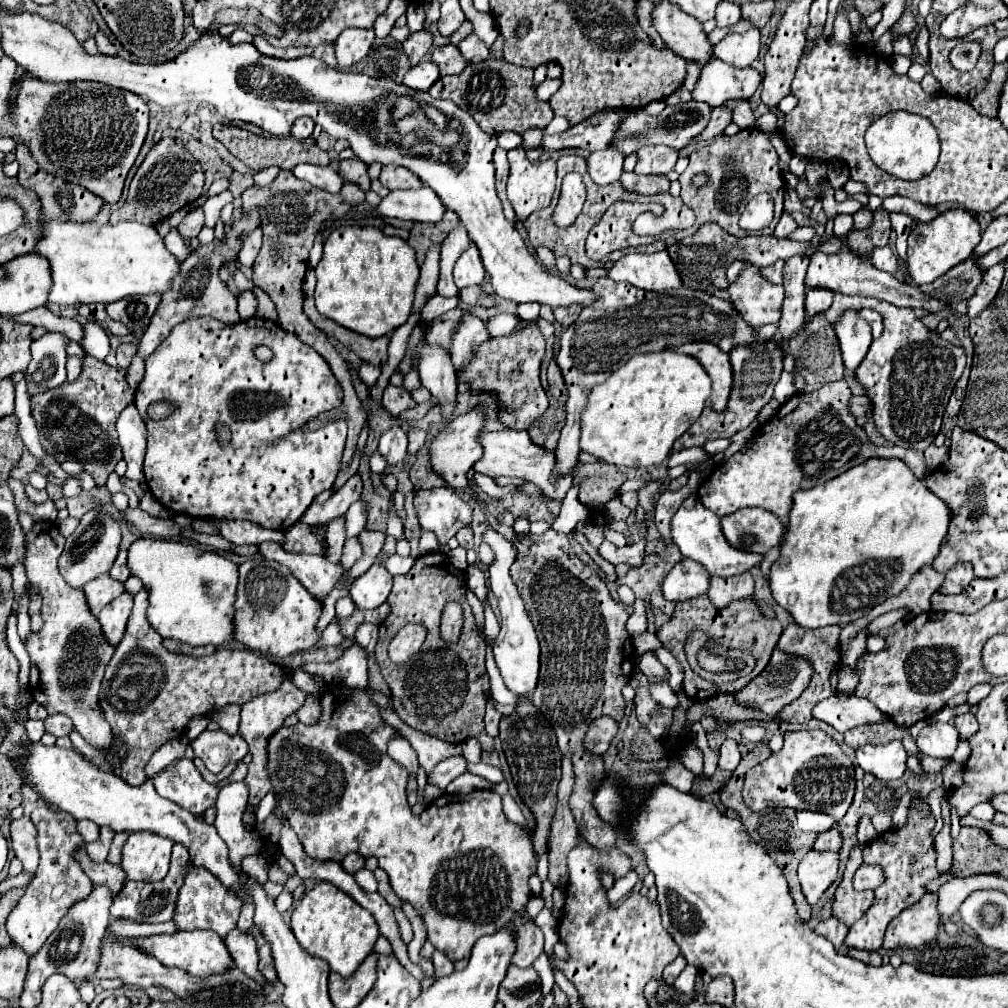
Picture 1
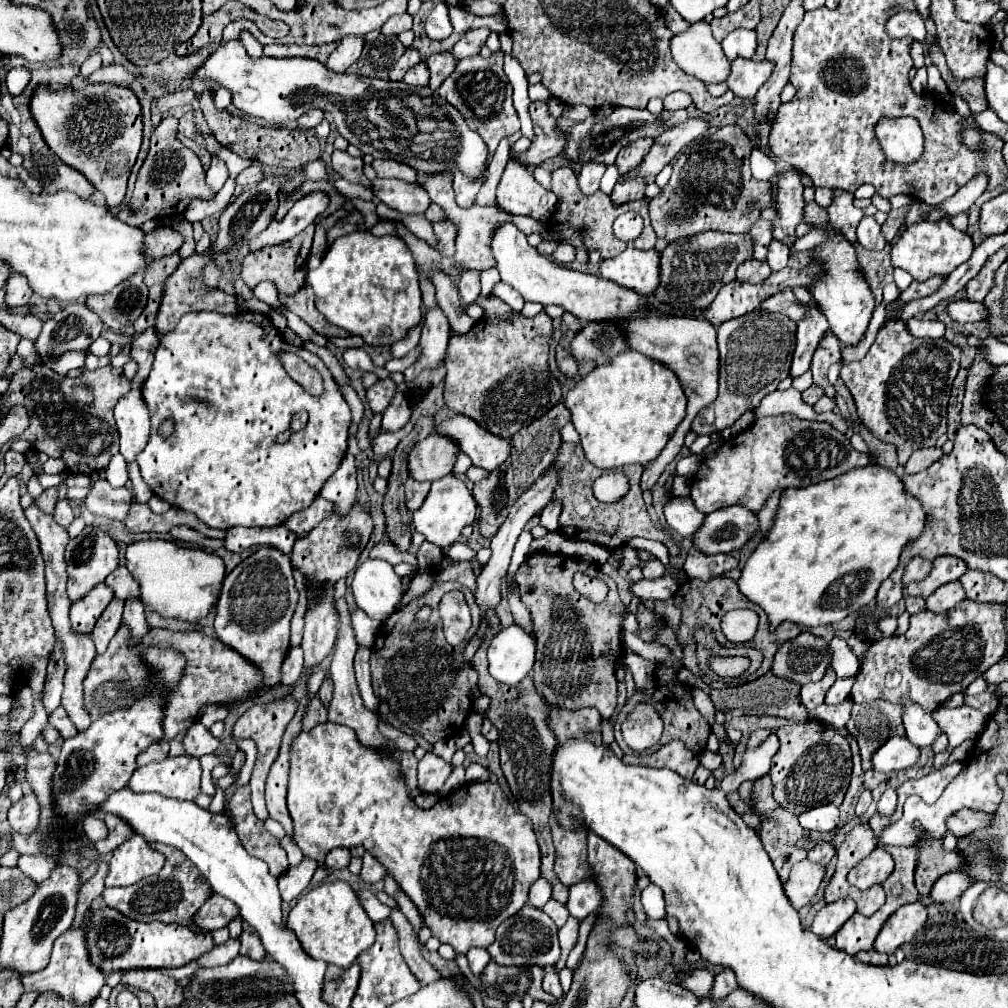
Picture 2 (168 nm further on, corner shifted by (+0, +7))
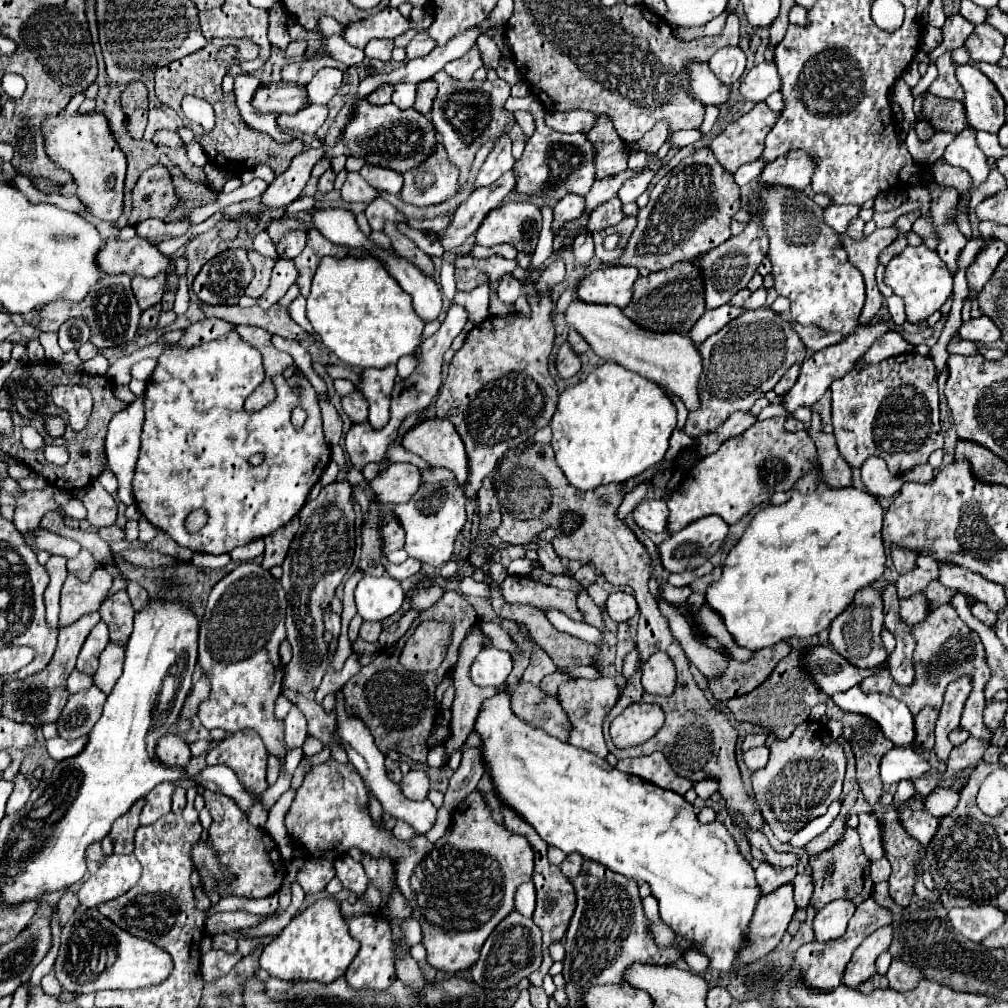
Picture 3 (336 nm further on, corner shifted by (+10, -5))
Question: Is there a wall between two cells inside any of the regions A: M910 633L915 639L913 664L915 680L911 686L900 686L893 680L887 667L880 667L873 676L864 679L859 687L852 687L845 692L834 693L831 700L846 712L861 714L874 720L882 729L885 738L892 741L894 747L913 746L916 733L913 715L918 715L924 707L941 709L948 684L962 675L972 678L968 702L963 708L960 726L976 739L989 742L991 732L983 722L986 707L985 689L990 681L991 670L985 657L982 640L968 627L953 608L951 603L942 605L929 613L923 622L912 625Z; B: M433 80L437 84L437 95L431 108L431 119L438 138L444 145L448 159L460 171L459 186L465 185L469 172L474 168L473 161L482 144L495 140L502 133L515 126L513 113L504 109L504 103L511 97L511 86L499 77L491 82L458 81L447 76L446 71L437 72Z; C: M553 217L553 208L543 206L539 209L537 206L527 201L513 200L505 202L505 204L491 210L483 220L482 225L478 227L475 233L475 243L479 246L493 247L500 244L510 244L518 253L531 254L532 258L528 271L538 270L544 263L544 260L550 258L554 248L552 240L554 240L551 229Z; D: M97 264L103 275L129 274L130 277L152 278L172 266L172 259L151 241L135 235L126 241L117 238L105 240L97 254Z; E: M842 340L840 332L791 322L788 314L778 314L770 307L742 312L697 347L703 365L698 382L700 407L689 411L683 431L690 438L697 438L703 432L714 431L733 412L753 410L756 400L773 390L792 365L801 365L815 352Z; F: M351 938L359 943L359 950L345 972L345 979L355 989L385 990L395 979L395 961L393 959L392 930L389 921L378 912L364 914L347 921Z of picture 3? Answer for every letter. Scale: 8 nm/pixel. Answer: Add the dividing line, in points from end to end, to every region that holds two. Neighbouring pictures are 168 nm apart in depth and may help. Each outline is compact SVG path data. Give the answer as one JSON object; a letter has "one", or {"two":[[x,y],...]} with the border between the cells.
{"A":{"two":[[859,687],[866,692],[879,692],[896,697],[913,714]]},"B":"one","C":{"two":[[541,209],[542,222],[533,253]]},"D":"one","E":{"two":[[791,322],[790,325],[799,335],[803,344],[814,352]]},"F":"one"}

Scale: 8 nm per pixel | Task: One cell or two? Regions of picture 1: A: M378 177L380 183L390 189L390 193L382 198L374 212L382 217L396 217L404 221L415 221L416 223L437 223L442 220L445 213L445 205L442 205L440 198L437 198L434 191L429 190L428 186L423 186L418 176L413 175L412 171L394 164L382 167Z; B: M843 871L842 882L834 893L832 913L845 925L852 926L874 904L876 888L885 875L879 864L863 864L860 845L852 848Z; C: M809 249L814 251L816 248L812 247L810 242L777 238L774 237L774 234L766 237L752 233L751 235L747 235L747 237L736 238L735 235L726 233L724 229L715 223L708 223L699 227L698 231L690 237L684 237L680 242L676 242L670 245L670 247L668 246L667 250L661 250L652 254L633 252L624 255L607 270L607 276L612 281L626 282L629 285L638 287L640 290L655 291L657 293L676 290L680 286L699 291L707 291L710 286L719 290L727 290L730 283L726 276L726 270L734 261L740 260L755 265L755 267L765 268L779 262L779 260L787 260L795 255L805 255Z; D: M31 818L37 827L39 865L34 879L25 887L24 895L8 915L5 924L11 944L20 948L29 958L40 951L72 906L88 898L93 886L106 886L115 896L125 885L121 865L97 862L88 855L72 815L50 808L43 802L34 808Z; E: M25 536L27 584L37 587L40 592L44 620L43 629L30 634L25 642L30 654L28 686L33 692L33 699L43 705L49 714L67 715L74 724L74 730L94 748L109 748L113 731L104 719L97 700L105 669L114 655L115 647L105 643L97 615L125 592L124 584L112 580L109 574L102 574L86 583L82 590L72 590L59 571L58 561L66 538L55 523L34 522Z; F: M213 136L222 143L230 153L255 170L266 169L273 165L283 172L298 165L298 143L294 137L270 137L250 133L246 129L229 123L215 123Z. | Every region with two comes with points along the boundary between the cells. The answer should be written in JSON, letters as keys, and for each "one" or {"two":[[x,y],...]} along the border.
{"A":{"two":[[423,186],[414,189],[395,189],[390,191]]},"B":{"two":[[863,864],[853,873],[851,878],[852,886],[858,891],[868,889],[873,891]]},"C":{"two":[[667,250],[666,252],[673,262],[682,285]]},"D":{"two":[[83,844],[72,854],[72,857],[93,885]]},"E":{"two":[[82,590],[87,608],[96,616]]},"F":"one"}

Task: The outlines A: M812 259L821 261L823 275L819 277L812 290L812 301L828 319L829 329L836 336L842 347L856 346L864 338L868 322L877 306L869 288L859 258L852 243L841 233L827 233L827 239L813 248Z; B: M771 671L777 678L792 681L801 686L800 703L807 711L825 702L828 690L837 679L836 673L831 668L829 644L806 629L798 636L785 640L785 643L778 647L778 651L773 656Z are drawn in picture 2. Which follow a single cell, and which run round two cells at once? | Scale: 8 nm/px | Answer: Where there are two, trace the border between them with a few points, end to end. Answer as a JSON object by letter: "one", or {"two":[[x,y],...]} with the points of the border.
{"A":"one","B":{"two":[[830,666],[826,668],[822,677],[805,683],[801,687]]}}

